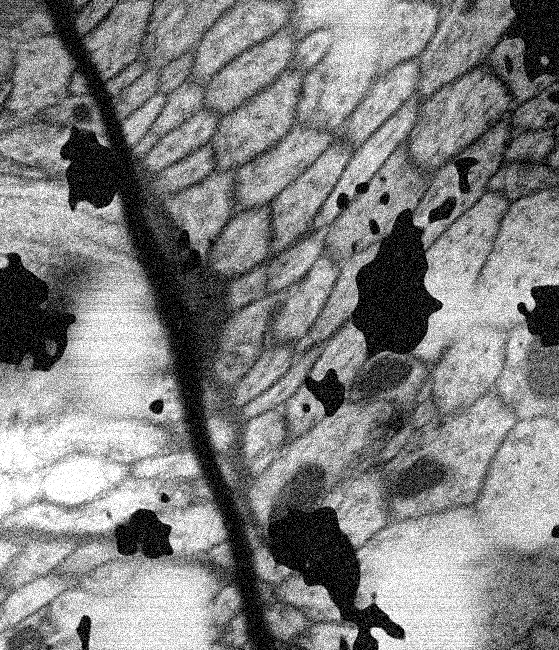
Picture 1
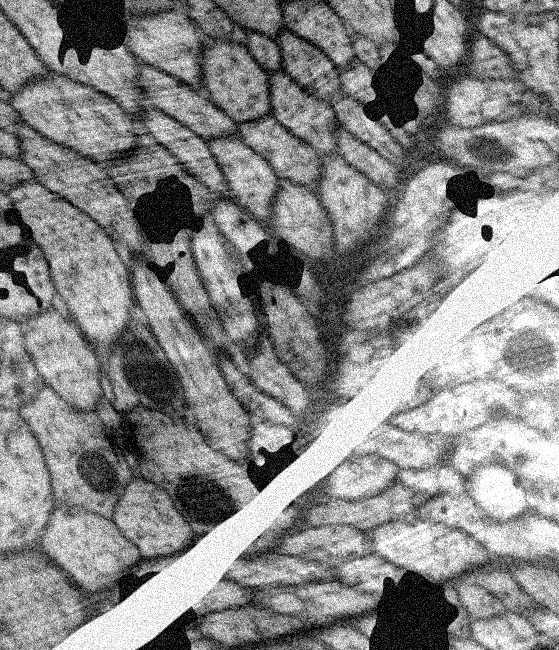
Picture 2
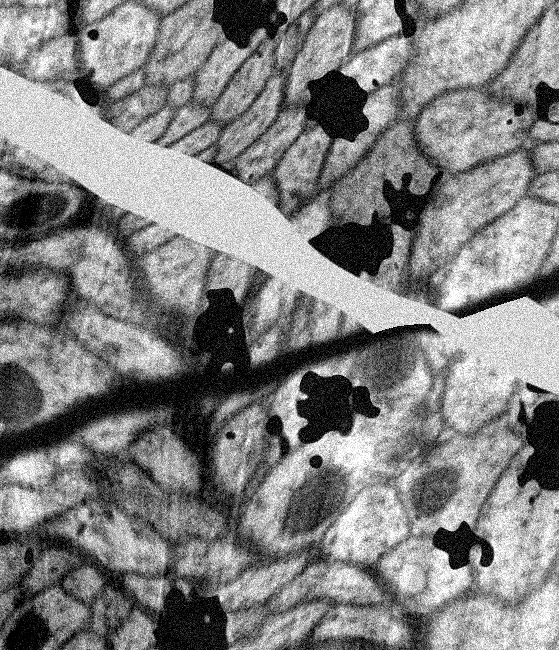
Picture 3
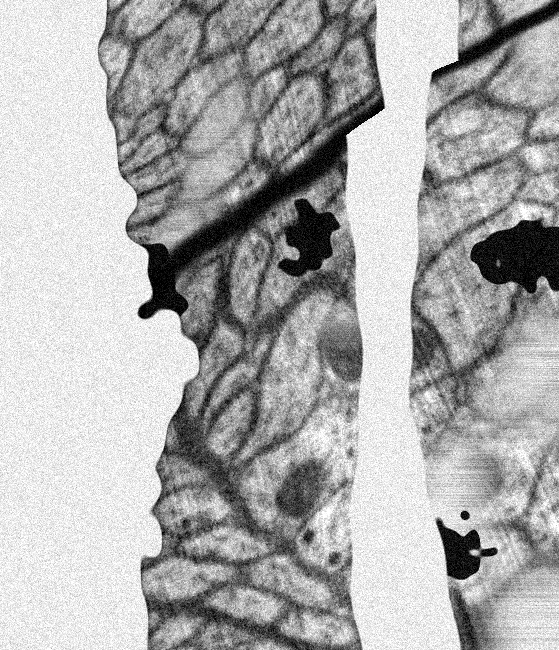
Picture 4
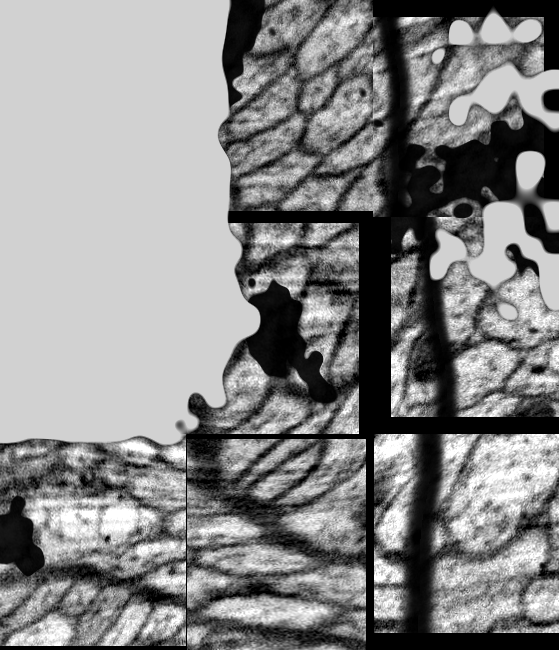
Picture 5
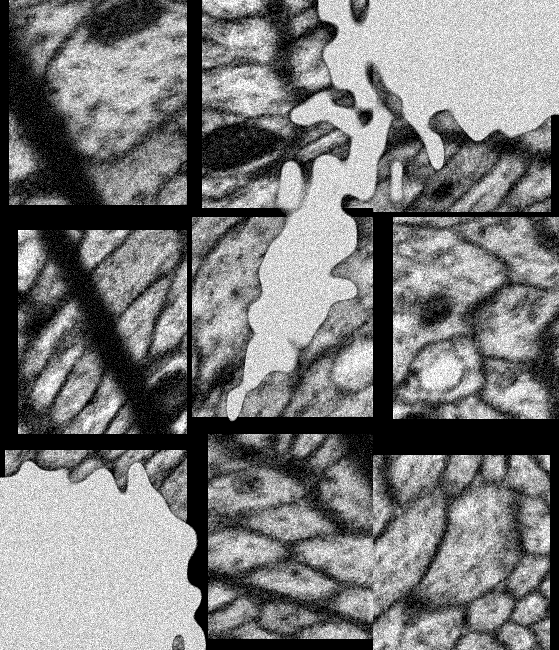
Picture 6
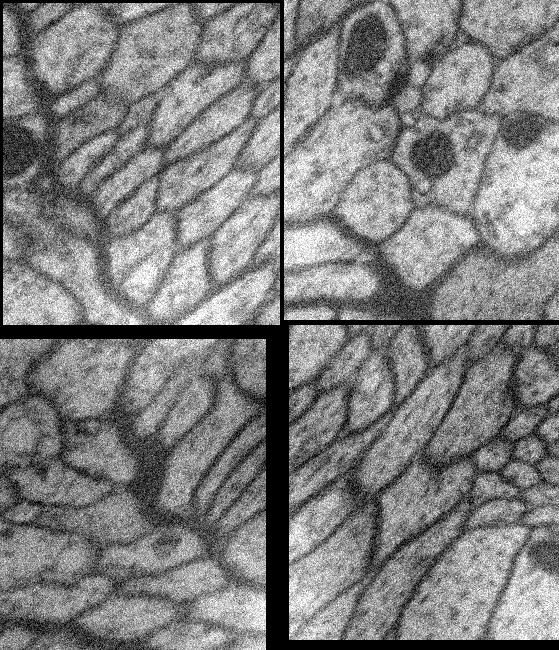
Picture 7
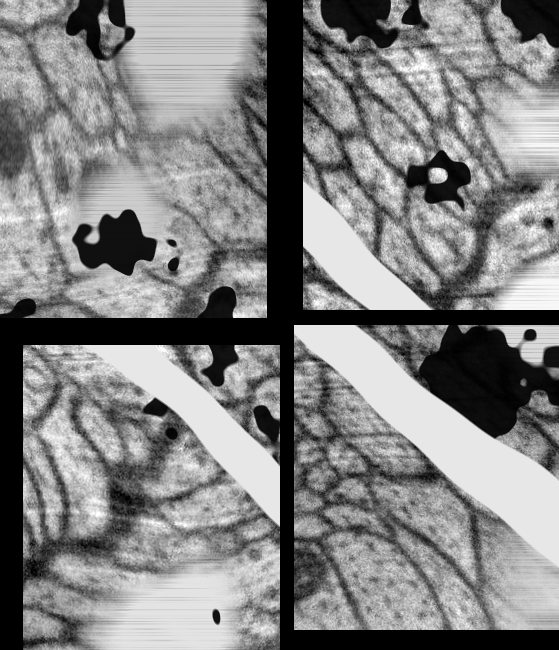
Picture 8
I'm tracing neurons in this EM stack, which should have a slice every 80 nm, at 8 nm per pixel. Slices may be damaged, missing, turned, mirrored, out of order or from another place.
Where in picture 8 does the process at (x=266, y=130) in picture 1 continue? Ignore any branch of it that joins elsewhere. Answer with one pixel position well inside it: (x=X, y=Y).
(x=391, y=138)

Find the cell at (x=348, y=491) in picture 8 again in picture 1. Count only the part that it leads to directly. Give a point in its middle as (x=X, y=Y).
(x=530, y=147)

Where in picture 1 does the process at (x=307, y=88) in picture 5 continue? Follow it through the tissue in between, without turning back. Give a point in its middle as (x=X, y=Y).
(x=317, y=46)

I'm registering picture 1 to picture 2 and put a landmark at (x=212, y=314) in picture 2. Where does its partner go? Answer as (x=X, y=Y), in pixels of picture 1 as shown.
(x=309, y=335)

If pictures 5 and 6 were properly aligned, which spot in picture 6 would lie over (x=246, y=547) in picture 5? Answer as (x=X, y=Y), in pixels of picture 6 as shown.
(x=302, y=510)

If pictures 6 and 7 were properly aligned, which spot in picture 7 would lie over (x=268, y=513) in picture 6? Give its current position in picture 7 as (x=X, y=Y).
(x=181, y=573)

